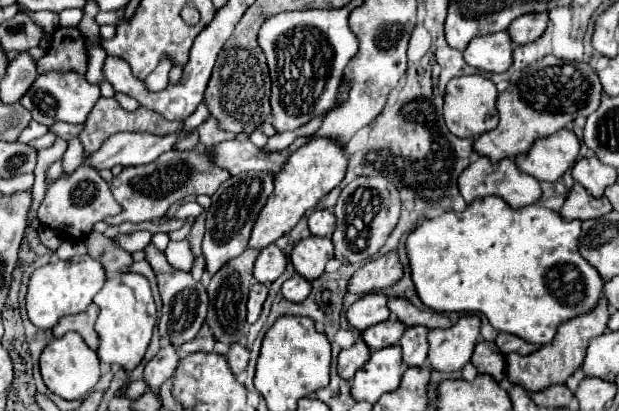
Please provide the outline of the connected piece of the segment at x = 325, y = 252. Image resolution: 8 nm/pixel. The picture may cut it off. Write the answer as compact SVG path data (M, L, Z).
M318 236L300 240L290 252L290 260L296 272L306 280L316 280L324 272L324 266L330 258L334 258L332 240Z

